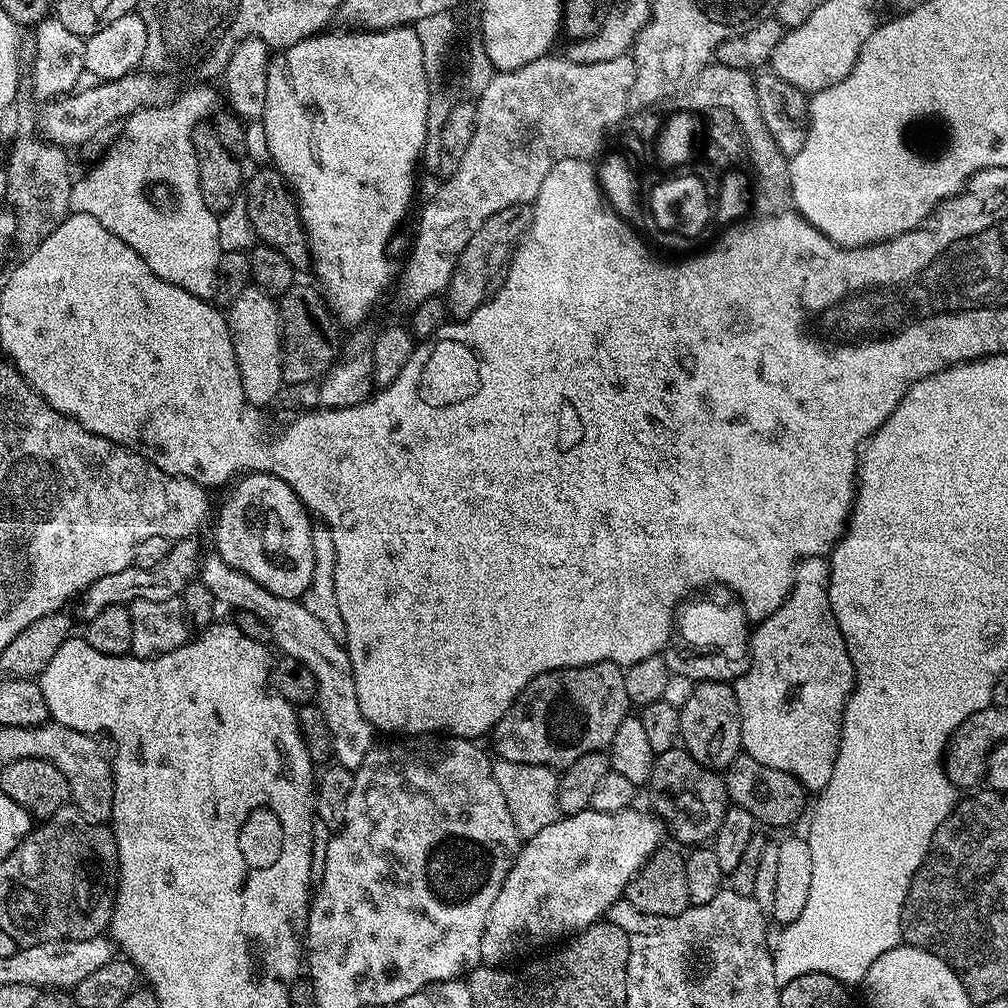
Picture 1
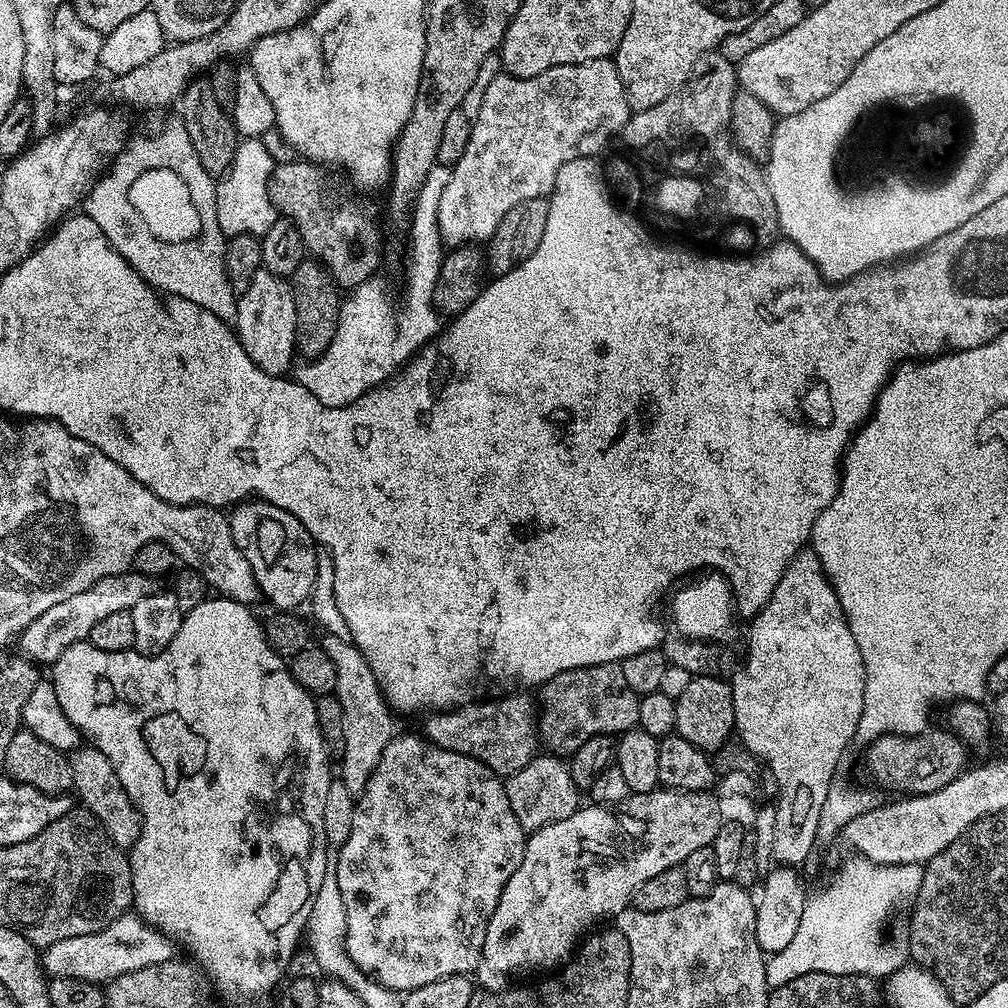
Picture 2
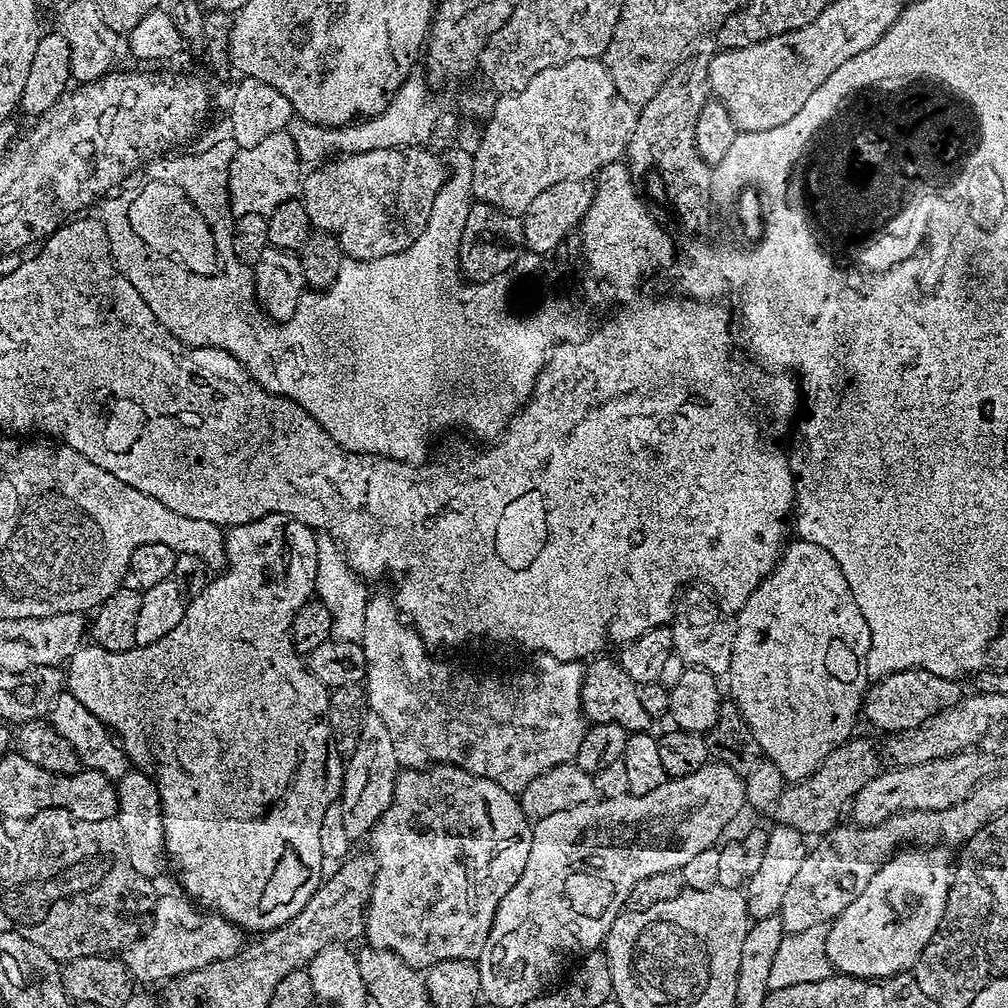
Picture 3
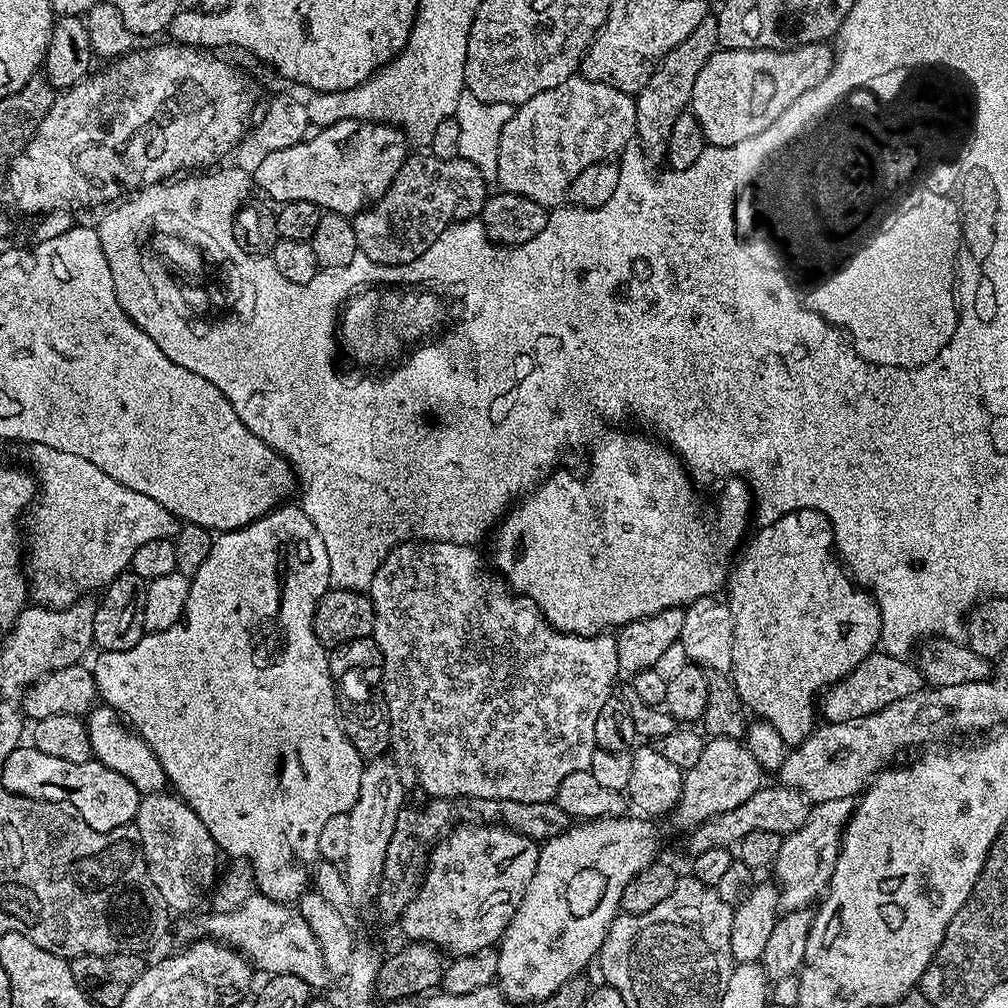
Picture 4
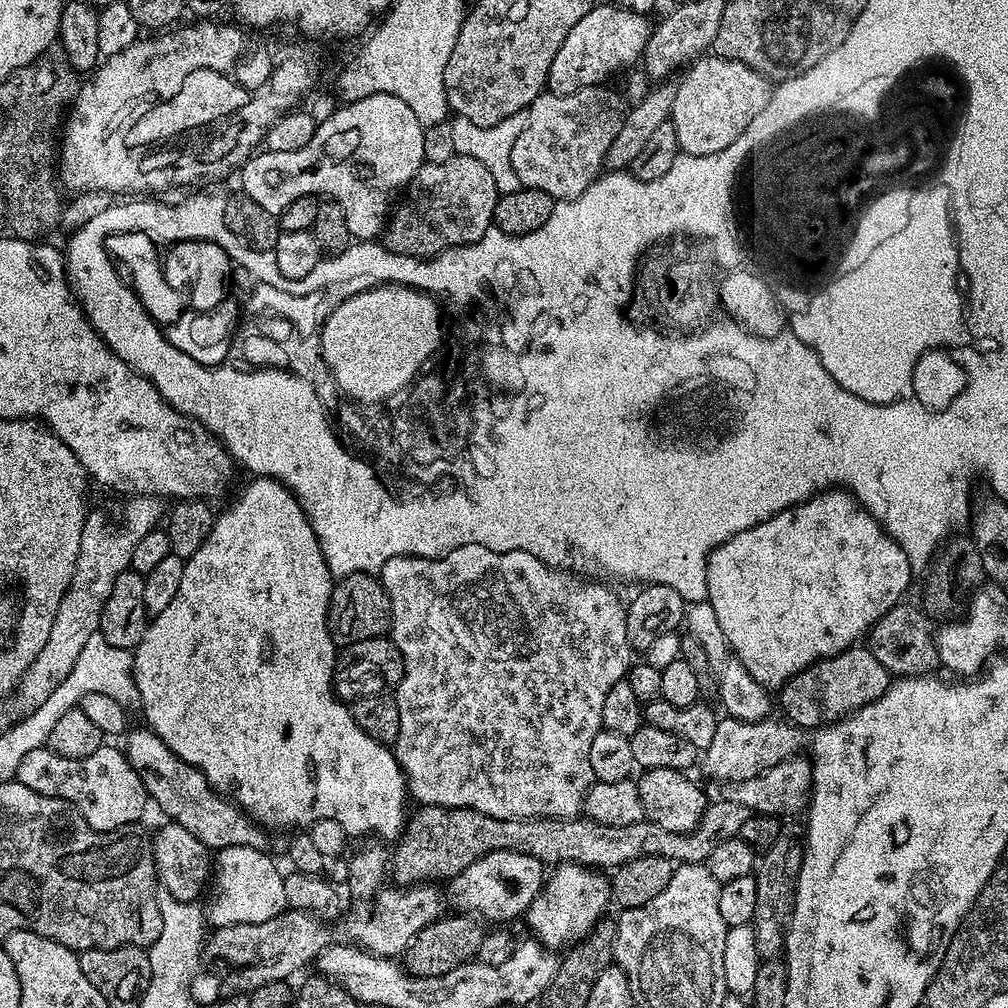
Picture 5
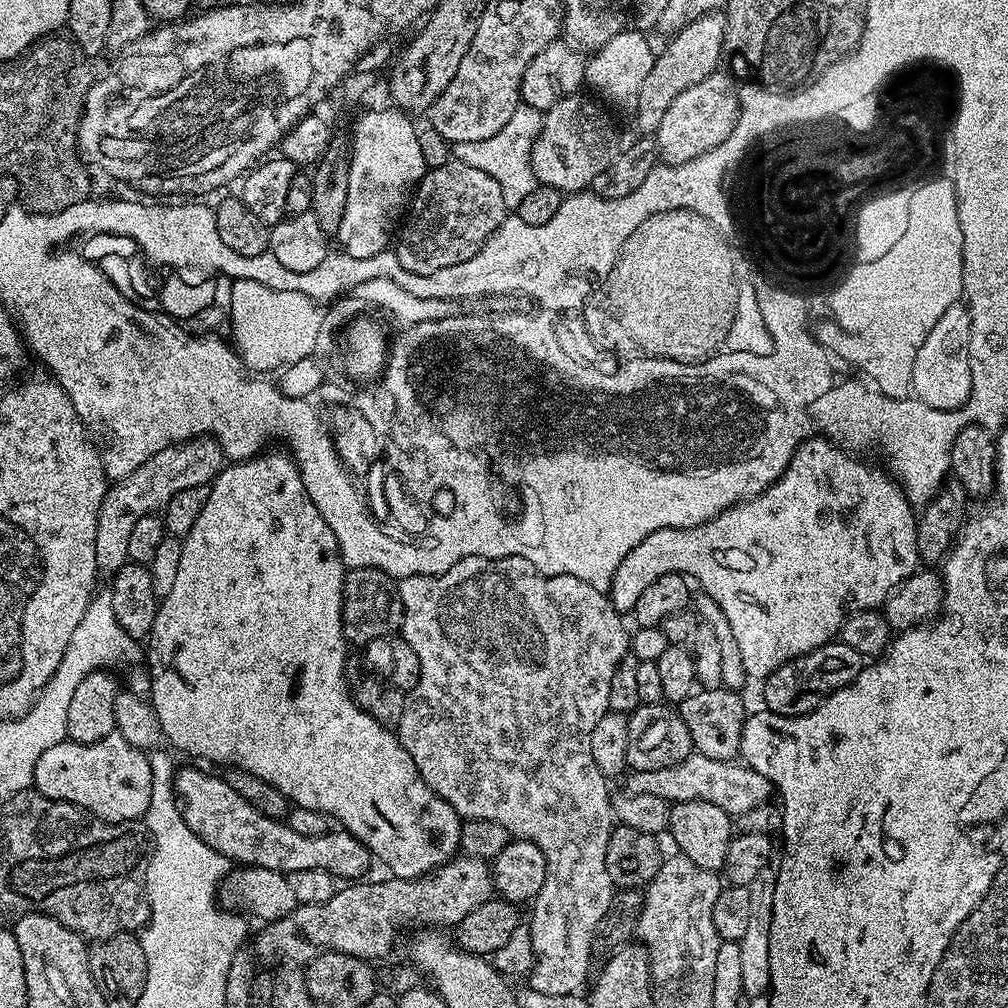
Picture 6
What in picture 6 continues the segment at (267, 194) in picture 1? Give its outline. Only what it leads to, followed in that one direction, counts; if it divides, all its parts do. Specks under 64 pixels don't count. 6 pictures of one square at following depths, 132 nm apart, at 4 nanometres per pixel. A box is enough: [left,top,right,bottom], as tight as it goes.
[394,159,510,276]

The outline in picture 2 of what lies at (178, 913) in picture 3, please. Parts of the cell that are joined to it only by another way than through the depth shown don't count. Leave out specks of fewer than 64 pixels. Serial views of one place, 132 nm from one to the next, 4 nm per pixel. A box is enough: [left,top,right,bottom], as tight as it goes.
[42,911,173,986]

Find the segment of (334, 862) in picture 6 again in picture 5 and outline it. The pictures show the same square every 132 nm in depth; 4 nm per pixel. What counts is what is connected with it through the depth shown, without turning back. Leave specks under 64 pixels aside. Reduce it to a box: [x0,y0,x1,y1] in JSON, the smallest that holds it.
[122,728,269,850]

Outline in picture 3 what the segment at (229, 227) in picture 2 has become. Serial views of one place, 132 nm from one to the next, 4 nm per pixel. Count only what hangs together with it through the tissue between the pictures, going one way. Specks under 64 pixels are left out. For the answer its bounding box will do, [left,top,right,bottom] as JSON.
[229,129,302,217]

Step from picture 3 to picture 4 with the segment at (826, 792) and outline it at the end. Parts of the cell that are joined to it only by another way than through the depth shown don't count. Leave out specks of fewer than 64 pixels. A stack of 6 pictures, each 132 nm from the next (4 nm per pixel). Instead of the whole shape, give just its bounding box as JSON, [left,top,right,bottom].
[687,783,810,857]

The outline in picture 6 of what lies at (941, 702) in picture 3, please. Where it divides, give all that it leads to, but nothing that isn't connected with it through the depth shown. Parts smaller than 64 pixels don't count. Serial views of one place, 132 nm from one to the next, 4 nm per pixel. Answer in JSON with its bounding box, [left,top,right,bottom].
[763,642,861,716]

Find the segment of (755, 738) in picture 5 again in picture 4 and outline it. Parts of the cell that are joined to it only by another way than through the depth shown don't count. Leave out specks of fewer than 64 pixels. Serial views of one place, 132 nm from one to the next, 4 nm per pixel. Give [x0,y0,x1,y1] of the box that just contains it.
[674,736,762,830]

